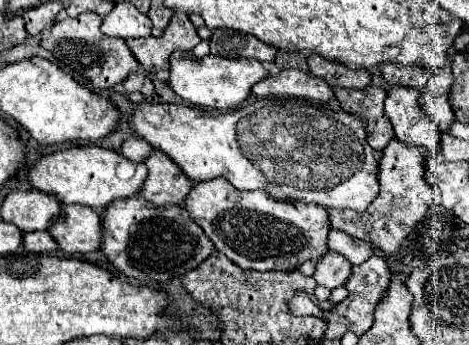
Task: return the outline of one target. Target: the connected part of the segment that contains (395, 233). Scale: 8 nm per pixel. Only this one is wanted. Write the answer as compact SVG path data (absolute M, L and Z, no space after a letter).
M396 138L384 148L384 156L380 158L380 194L378 198L364 210L330 210L330 224L358 240L372 242L384 254L398 258L398 248L408 232L424 218L428 210L428 202L438 192L426 184L424 180L424 154L420 148L410 148Z

